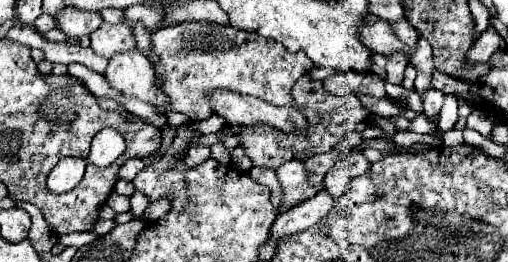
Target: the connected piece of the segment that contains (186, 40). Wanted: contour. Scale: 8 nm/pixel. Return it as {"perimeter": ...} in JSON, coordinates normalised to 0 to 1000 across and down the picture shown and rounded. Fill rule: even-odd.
{"perimeter":[[[360,84],[360,92],[344,92],[344,99],[329,99],[329,107],[317,107],[309,115],[305,130],[297,130],[297,168],[301,168],[301,252],[305,252],[305,275],[309,275],[309,313],[313,313],[313,336],[337,374],[337,405],[333,420],[337,427],[360,427],[368,435],[380,466],[388,458],[404,458],[415,443],[415,420],[411,420],[411,374],[407,359],[415,359],[423,336],[447,336],[447,344],[459,344],[459,351],[470,351],[470,359],[490,359],[490,366],[502,366],[502,374],[514,374],[537,405],[573,405],[573,328],[585,313],[589,290],[596,290],[600,275],[612,267],[616,237],[596,206],[596,198],[569,198],[553,160],[541,160],[541,153],[526,153],[518,137],[510,137],[506,122],[486,122],[486,115],[470,115],[470,107],[459,107],[459,99],[423,99],[419,84]]]}

